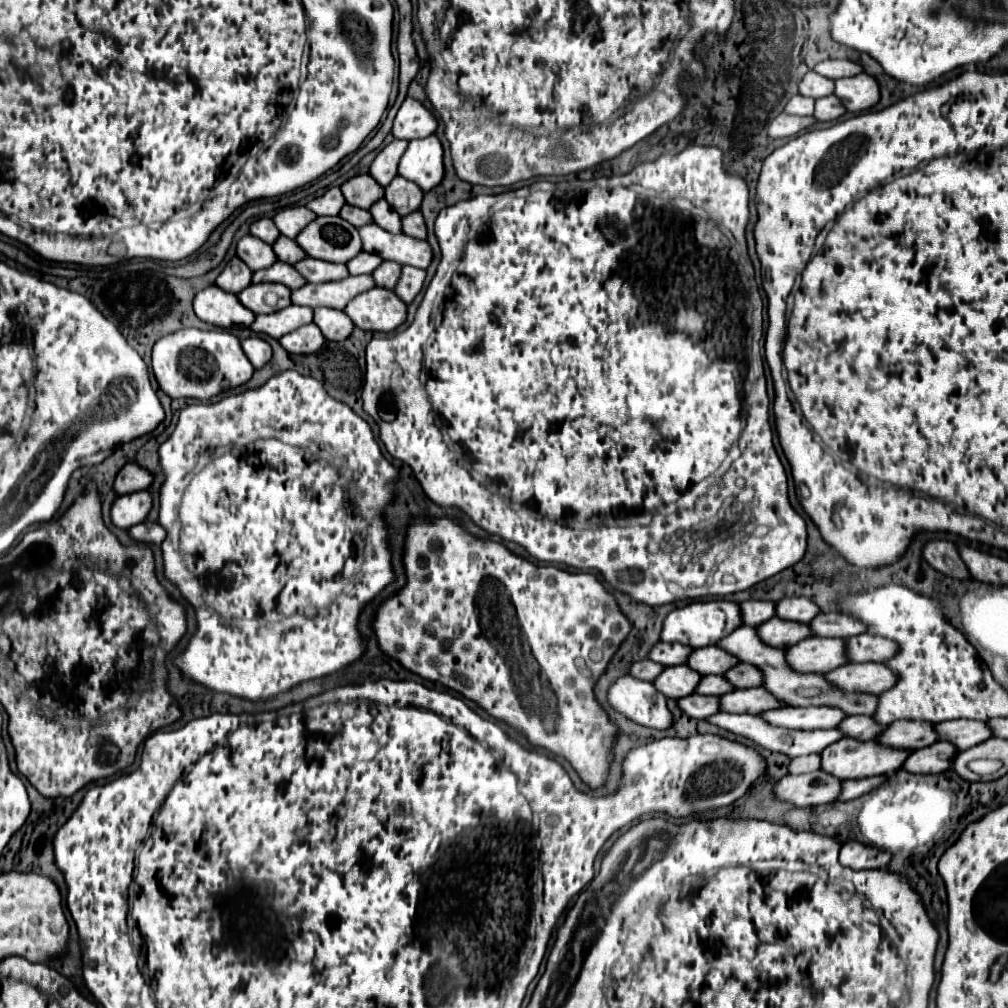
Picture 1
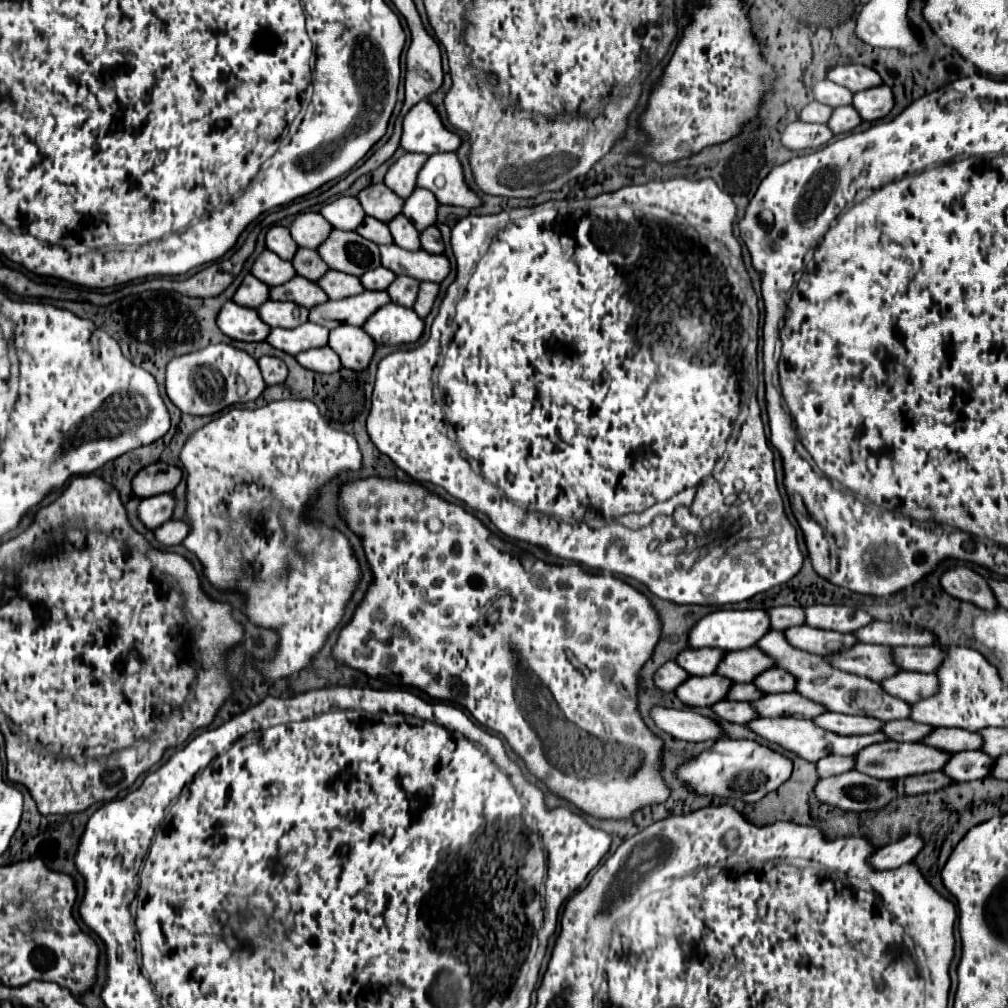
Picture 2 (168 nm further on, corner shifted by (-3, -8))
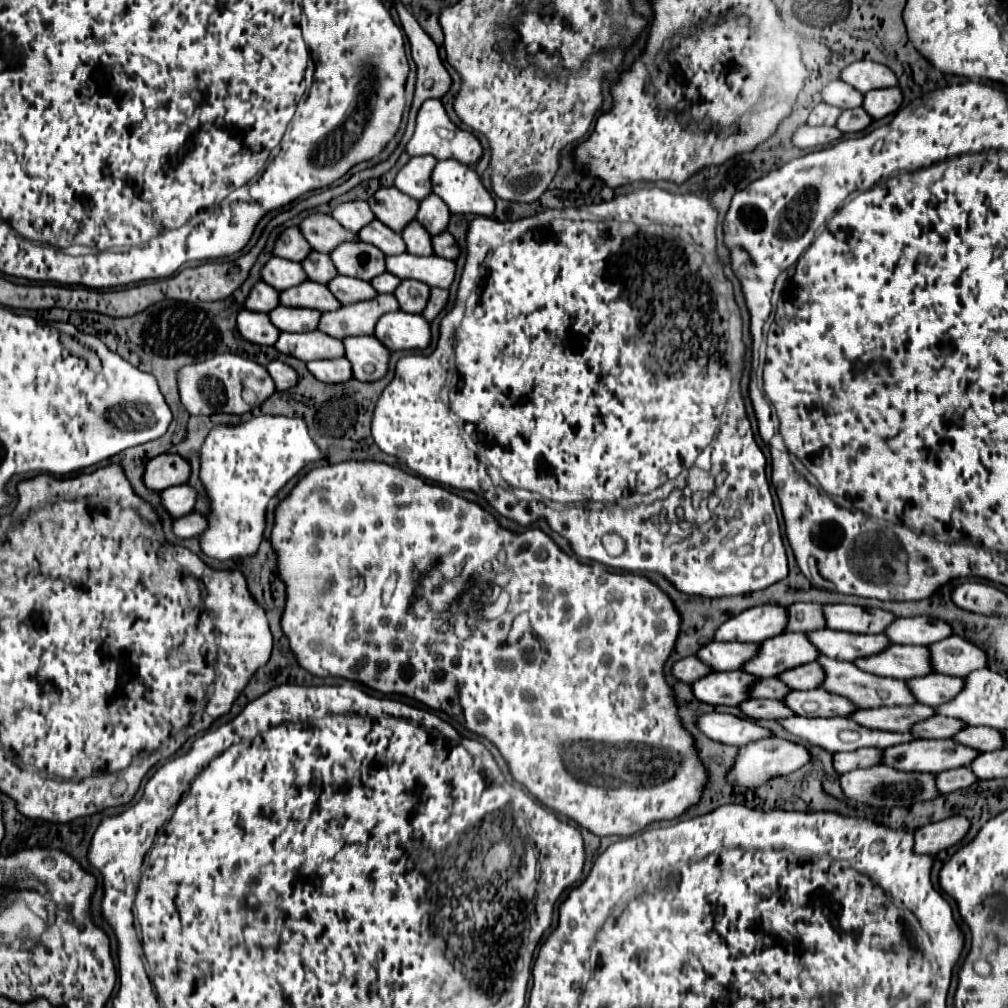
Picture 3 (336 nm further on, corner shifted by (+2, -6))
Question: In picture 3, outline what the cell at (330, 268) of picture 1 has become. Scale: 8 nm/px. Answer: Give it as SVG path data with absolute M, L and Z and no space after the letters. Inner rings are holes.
M339 274L327 286L341 304L353 304L353 302L361 302L361 300L371 300L377 296L377 290L369 282L351 278L351 276Z

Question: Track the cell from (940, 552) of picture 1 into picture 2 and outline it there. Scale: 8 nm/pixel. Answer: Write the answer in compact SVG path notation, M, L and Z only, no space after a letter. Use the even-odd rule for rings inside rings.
M958 564L946 570L940 578L940 584L950 596L972 602L978 608L992 608L992 604L998 604L992 596L992 590L986 586L986 580L966 566Z

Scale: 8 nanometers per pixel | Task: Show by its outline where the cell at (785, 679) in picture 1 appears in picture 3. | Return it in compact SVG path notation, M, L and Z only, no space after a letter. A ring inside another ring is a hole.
M819 656L819 664L825 670L825 682L823 688L827 692L833 694L841 694L845 698L851 698L851 702L857 704L857 708L877 708L877 706L905 706L905 704L913 704L915 696L907 686L907 680L895 680L895 678L881 678L869 672L859 670L855 664L851 662L839 662L839 660L831 660L827 656Z

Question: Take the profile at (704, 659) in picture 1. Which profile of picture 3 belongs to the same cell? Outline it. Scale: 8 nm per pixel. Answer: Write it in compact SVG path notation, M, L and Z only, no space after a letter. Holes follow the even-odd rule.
M783 632L767 642L761 642L759 654L747 662L743 670L757 678L771 678L783 674L785 670L815 662L819 656L819 650L809 642L805 632Z

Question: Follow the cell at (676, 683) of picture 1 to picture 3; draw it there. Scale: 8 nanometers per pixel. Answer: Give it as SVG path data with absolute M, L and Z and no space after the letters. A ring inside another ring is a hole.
M743 670L735 672L711 672L707 678L693 682L693 694L697 700L707 704L739 706L749 700L749 688L757 682L757 676Z

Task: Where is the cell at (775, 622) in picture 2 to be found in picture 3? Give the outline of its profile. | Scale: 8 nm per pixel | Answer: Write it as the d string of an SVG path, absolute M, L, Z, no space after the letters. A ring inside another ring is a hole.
M797 602L787 608L789 610L789 632L813 632L827 628L825 616L823 616L823 604L805 604Z

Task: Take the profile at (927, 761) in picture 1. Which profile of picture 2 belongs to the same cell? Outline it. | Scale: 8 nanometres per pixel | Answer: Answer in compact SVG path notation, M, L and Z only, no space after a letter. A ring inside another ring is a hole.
M980 750L972 752L956 752L944 764L942 772L954 782L968 782L988 776L988 768L992 766L992 758L984 756Z

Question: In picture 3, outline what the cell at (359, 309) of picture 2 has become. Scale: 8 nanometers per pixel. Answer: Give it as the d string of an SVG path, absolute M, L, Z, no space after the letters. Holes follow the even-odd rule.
M379 294L373 300L355 302L349 306L341 306L335 312L325 312L319 322L319 330L333 338L347 336L363 336L373 334L377 320L387 314L399 310L399 302L393 294Z

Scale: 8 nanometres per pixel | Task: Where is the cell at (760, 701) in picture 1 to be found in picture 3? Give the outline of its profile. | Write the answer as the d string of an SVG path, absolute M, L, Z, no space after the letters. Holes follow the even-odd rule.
M823 688L805 690L805 692L793 690L785 698L785 702L797 716L807 716L807 718L849 716L857 710L857 706L849 698L839 696L839 694L831 694Z

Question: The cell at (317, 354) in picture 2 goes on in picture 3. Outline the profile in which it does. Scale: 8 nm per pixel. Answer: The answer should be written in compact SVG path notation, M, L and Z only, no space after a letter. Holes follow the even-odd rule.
M347 358L313 360L313 362L307 362L307 368L317 380L325 384L339 384L339 382L347 382L353 378L351 362Z

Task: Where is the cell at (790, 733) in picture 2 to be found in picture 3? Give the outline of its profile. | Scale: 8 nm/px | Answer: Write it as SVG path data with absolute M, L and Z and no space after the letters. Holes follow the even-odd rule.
M791 716L785 720L779 720L793 736L797 736L801 742L809 744L809 746L821 746L829 752L845 752L845 750L857 750L863 746L875 746L875 748L889 748L889 746L897 746L897 744L905 744L915 740L915 736L911 732L907 734L899 734L899 732L883 732L883 730L871 730L865 728L849 718L843 716L833 716L833 718L803 718L803 716Z

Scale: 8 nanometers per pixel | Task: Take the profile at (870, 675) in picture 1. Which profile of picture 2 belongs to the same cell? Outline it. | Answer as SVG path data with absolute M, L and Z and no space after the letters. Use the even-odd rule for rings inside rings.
M902 670L890 678L884 678L880 686L890 696L914 704L916 700L922 700L924 696L932 696L932 692L936 692L936 674Z

